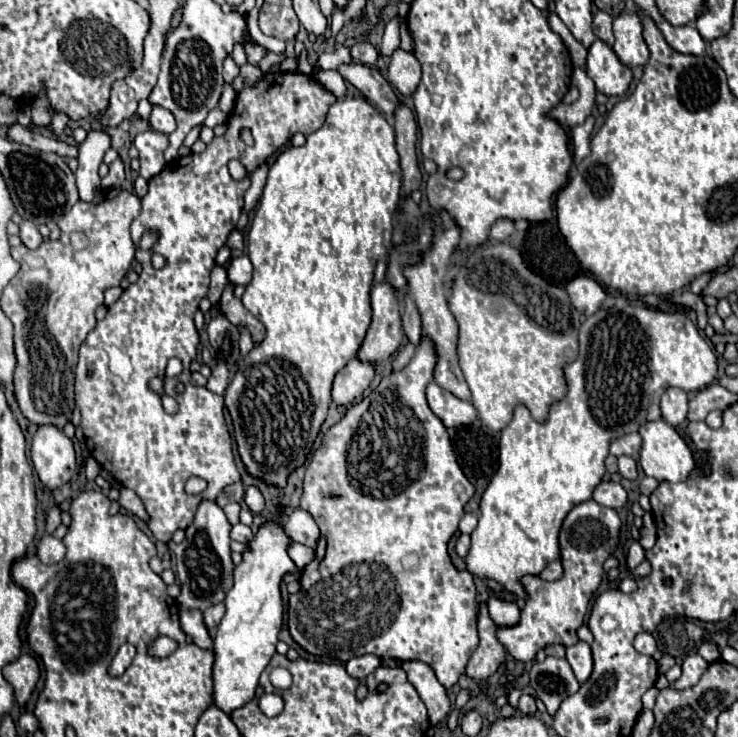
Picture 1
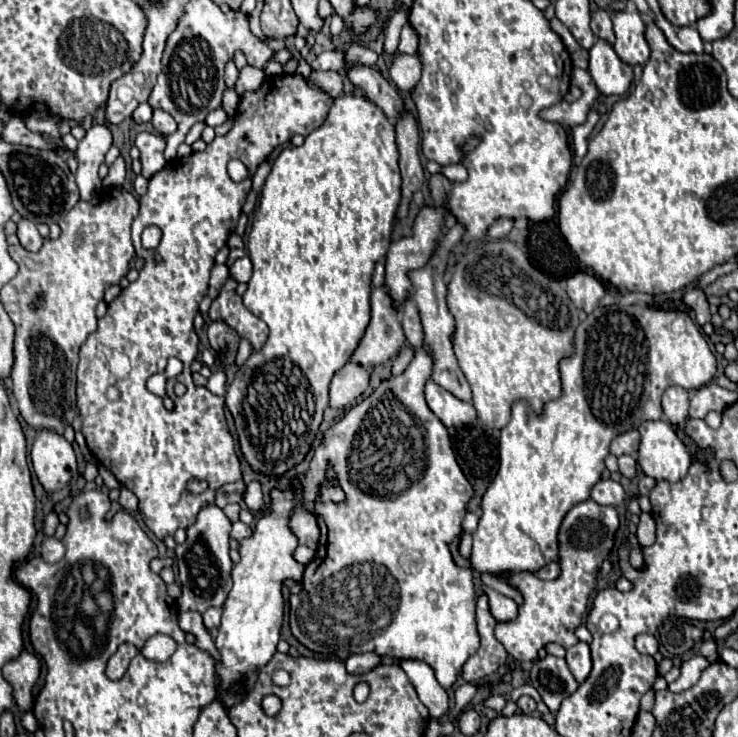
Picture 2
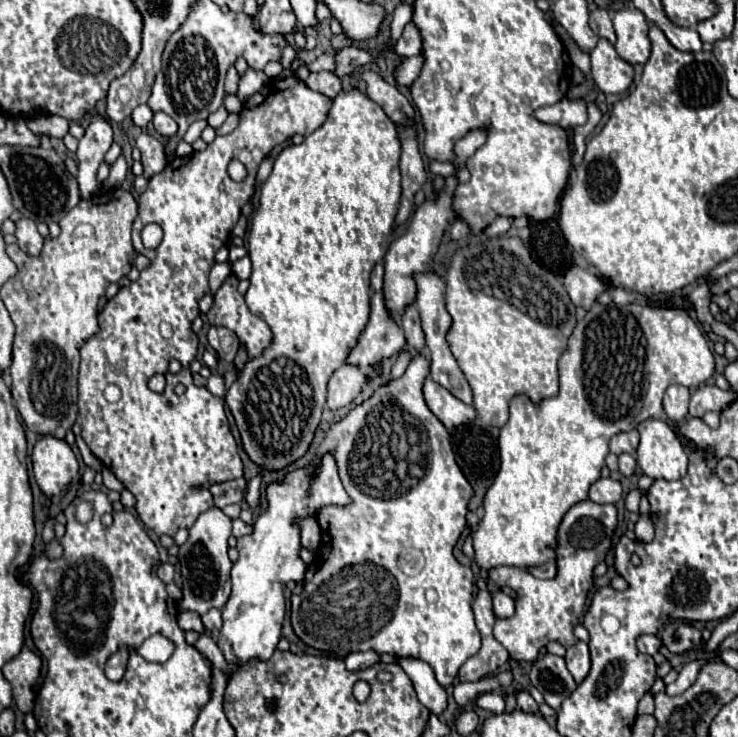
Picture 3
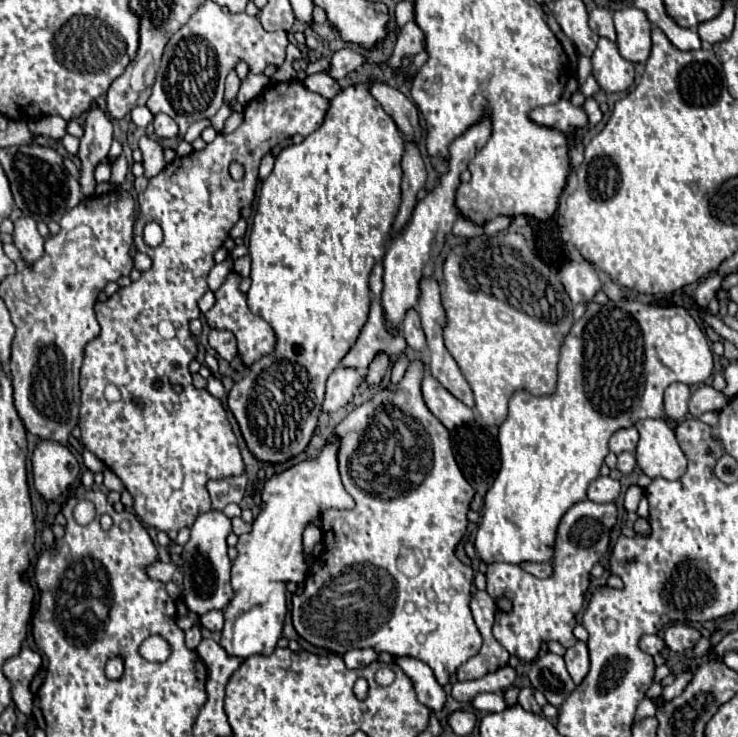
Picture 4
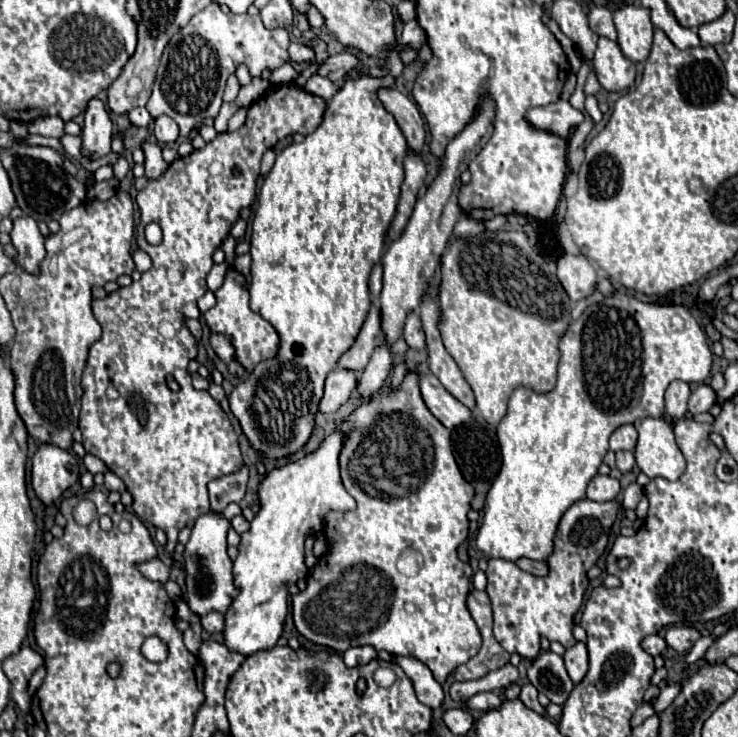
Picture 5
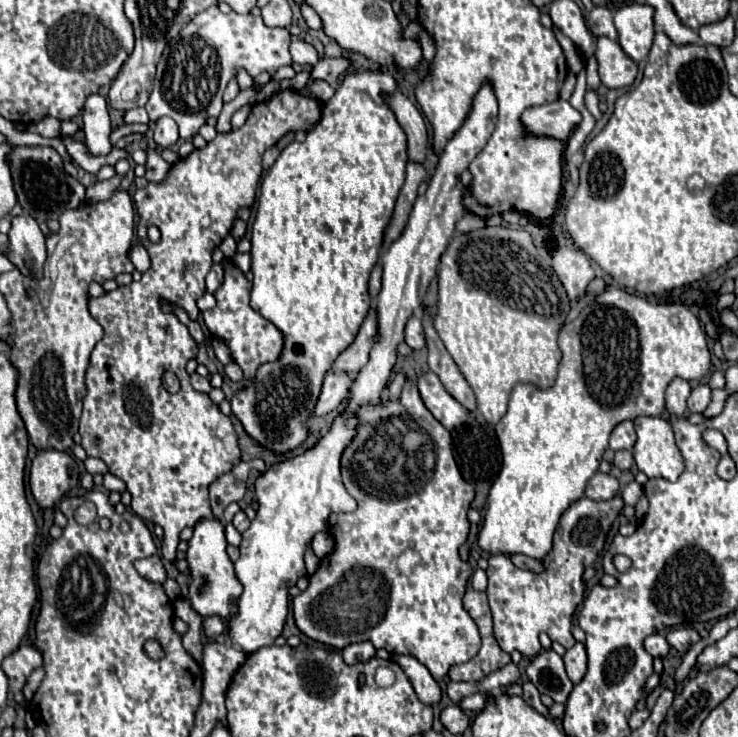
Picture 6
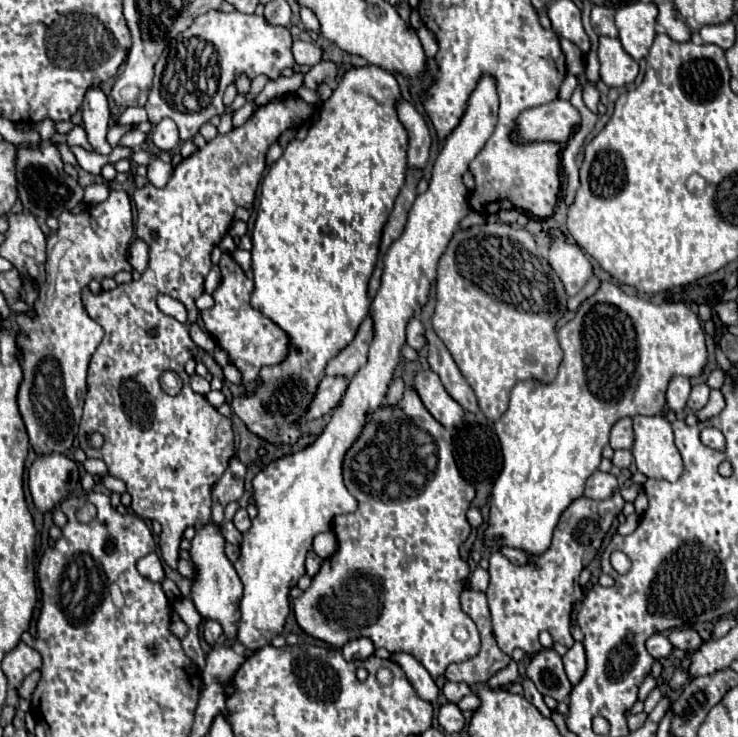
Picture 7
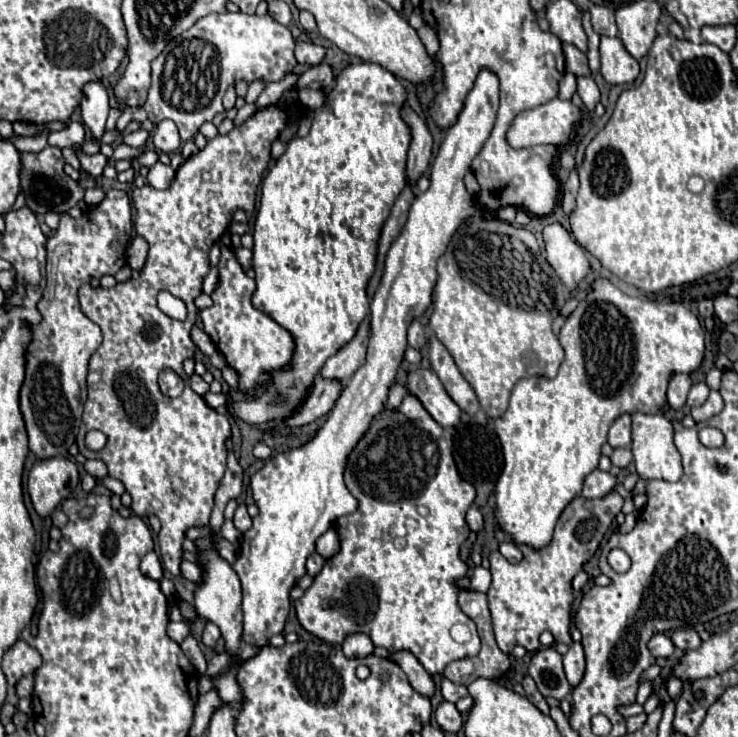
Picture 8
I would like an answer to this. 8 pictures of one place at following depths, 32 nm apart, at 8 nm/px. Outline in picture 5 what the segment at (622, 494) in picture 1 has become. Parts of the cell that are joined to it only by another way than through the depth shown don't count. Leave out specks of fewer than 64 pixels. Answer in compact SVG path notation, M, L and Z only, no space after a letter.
M596 474L586 490L586 496L594 502L606 502L606 500L614 500L620 492L620 484L616 478L612 476L604 476L604 474Z

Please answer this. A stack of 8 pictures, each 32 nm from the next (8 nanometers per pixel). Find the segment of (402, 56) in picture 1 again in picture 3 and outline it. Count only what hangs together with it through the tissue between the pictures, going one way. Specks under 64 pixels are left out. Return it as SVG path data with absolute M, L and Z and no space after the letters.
M418 54L418 56L412 56L412 58L404 58L396 70L394 70L394 76L398 80L398 84L402 86L412 86L412 82L418 78L420 74L420 68L424 64L424 56Z

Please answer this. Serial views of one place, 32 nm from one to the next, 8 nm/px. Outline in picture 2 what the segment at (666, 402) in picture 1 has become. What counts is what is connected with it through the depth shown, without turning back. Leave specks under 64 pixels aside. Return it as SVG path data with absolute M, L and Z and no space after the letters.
M670 386L662 396L662 410L670 424L682 424L688 418L688 390L680 386Z

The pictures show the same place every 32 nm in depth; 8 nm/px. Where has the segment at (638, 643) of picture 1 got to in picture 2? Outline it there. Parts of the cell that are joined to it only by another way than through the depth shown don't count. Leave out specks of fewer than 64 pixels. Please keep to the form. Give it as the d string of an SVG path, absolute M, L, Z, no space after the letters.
M640 634L636 638L636 650L642 652L642 654L654 656L658 652L658 640L652 634Z

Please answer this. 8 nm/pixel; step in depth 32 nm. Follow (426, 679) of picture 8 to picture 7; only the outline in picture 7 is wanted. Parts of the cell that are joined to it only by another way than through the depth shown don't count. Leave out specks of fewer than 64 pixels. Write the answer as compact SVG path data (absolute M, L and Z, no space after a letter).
M398 652L398 654L392 654L390 658L406 672L410 684L414 686L414 690L418 692L418 696L422 700L428 700L428 702L436 700L438 686L432 680L432 676L426 672L426 668L422 668L422 664L418 664L418 660L414 660L414 656L410 656L406 652Z

